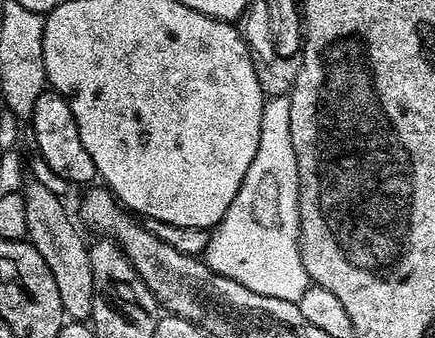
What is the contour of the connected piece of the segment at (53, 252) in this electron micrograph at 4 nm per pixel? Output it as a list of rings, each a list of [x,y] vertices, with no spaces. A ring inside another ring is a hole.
[[[30,182],[24,186],[26,199],[24,213],[28,216],[26,238],[44,256],[48,272],[56,276],[56,288],[60,288],[60,304],[64,304],[67,319],[86,322],[92,312],[94,281],[92,280],[92,260],[87,239],[78,235],[76,227],[66,215],[66,206],[42,182]]]

